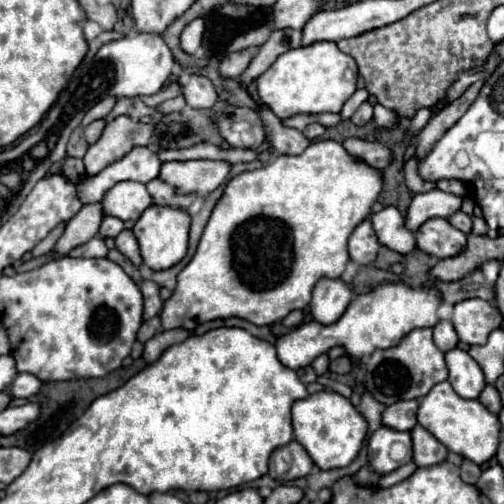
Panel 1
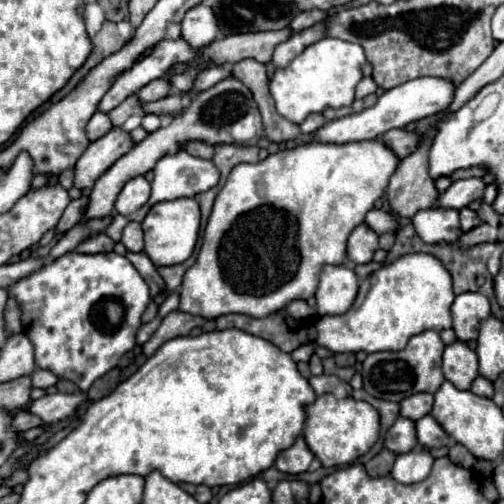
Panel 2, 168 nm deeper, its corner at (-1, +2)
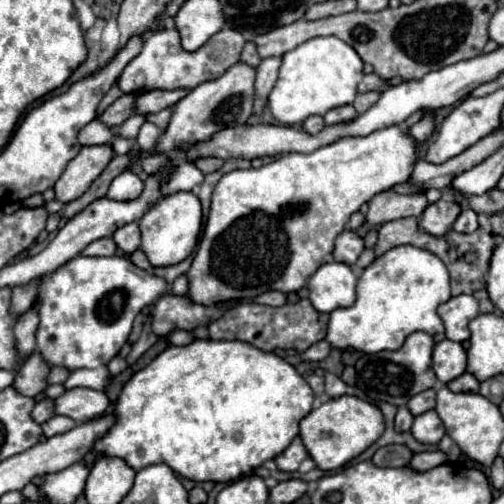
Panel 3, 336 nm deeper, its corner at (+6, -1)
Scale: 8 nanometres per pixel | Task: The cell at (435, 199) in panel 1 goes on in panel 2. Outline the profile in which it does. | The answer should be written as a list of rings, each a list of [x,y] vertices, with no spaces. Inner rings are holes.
[[[464,178],[452,182],[452,186],[438,198],[438,206],[460,210],[468,206],[472,200],[480,200],[484,196],[486,184],[482,178]]]

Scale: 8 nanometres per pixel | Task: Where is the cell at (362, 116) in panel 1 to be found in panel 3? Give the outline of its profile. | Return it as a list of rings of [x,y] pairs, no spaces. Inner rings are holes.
[[[369,91],[369,93],[357,93],[355,101],[353,101],[353,107],[357,113],[363,113],[365,109],[369,109],[373,103],[377,103],[379,99],[379,91]]]

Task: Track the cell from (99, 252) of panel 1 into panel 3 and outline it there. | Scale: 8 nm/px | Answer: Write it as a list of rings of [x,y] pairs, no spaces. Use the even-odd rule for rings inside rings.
[[[97,239],[91,245],[87,245],[81,253],[83,255],[115,255],[117,245],[113,243],[113,239]]]

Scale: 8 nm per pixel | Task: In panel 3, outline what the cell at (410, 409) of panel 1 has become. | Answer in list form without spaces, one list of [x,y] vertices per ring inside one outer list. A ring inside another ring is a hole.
[[[427,389],[425,393],[411,397],[407,403],[407,409],[411,411],[411,415],[421,415],[425,411],[431,411],[433,407],[435,407],[435,389]]]

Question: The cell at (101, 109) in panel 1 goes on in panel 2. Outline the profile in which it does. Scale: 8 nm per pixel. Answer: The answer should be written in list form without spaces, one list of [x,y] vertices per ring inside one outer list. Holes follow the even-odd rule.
[[[176,38],[176,40],[160,40],[160,42],[152,48],[152,54],[148,54],[148,58],[138,60],[130,70],[122,72],[122,74],[118,76],[118,80],[116,80],[114,86],[106,92],[106,96],[102,98],[102,102],[100,102],[98,108],[100,108],[102,112],[110,112],[110,110],[112,110],[114,106],[118,106],[126,96],[136,94],[142,86],[146,86],[148,82],[152,82],[152,80],[156,80],[156,78],[162,78],[162,76],[168,76],[172,90],[178,90],[180,94],[188,94],[190,88],[192,88],[194,78],[198,76],[198,72],[202,72],[204,68],[216,66],[216,64],[210,62],[210,60],[200,60],[200,56],[202,56],[202,50],[194,50],[192,46],[188,46],[188,42],[186,42],[184,38]],[[176,64],[184,64],[184,66],[186,66],[184,72],[170,74],[170,70],[172,70]]]

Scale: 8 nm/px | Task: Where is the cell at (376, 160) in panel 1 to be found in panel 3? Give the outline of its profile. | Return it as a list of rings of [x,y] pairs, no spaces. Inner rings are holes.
[[[425,115],[419,123],[415,123],[413,127],[409,127],[407,133],[409,133],[417,143],[425,143],[425,141],[431,139],[433,129],[435,129],[435,119],[433,119],[431,115]]]

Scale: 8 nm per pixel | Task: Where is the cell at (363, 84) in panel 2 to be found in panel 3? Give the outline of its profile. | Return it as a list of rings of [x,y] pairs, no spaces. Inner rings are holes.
[[[371,73],[371,75],[365,75],[363,81],[359,83],[359,93],[367,93],[373,89],[385,89],[385,87],[387,87],[387,81],[381,81],[375,73]]]

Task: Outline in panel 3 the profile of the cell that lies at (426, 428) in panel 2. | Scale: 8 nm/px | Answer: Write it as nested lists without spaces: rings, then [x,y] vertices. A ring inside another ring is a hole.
[[[427,411],[421,417],[415,417],[413,427],[411,427],[411,435],[425,445],[437,445],[441,441],[441,437],[445,435],[445,427],[441,425],[441,419],[437,417],[435,411]]]

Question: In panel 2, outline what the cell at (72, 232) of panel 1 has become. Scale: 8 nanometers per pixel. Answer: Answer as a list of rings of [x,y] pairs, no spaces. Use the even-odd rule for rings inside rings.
[[[228,76],[224,80],[220,80],[216,86],[192,96],[190,106],[178,114],[176,118],[172,118],[172,122],[164,128],[158,128],[156,132],[150,132],[142,142],[134,144],[130,148],[128,154],[124,154],[110,170],[106,170],[98,182],[94,184],[92,192],[90,192],[90,204],[86,208],[84,218],[104,218],[110,216],[114,212],[114,202],[116,196],[120,194],[122,186],[136,178],[136,176],[144,176],[148,170],[152,170],[156,166],[156,162],[164,156],[164,154],[176,154],[178,150],[182,150],[184,142],[208,142],[208,144],[234,144],[232,138],[232,126],[242,120],[244,116],[254,114],[256,122],[260,124],[260,112],[258,106],[252,98],[252,92],[236,78],[236,76]]]

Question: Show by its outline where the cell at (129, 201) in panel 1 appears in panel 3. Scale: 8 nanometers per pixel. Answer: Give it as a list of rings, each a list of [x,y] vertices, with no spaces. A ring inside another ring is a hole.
[[[123,171],[113,179],[107,197],[113,201],[133,201],[143,193],[143,189],[145,183],[133,171]]]

